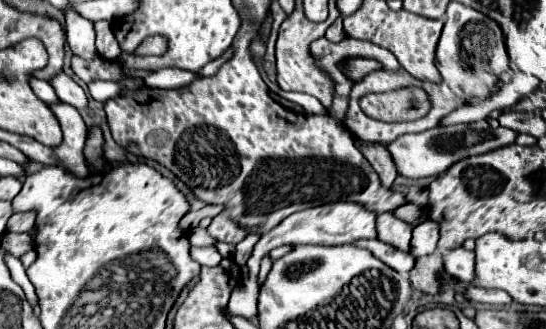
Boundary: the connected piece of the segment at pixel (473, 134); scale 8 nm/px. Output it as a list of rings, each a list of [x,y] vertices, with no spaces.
[[[479,120],[479,122],[469,122],[469,124],[439,126],[435,130],[427,130],[419,134],[403,134],[395,142],[391,142],[387,150],[397,166],[399,176],[407,180],[419,180],[419,178],[429,178],[429,176],[433,178],[441,176],[443,172],[447,172],[453,164],[457,164],[463,158],[485,154],[495,148],[513,144],[515,136],[517,134],[509,128],[499,126],[497,130],[491,130],[491,126],[487,126],[487,120]]]

